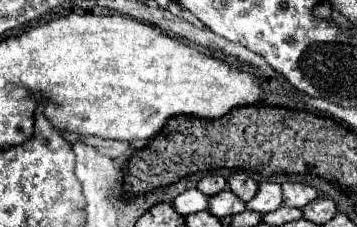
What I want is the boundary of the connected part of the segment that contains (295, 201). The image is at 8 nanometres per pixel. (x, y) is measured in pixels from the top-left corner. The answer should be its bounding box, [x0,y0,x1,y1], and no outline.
[283,183,317,209]

